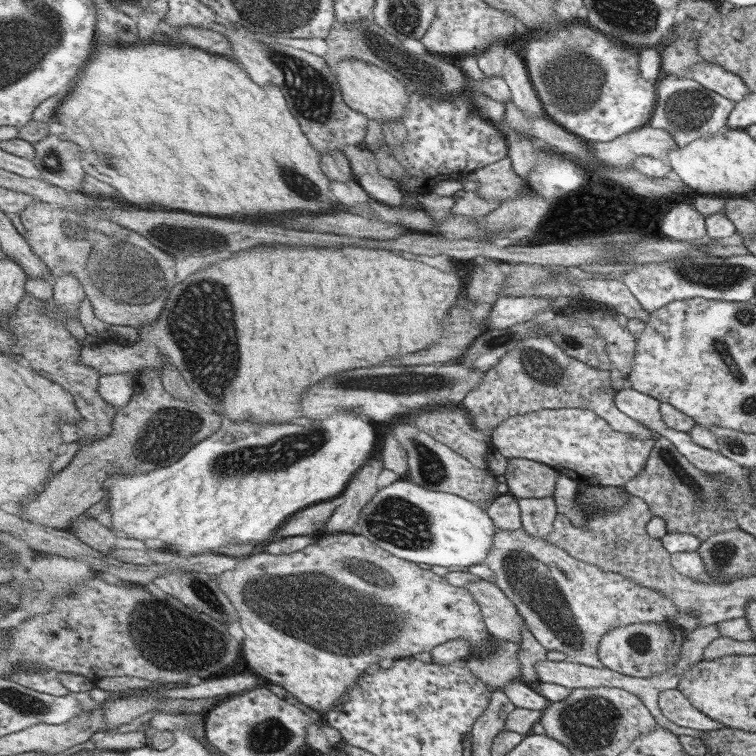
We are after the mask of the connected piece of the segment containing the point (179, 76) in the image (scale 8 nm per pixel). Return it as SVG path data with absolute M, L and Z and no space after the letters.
M161 34L151 40L139 38L131 44L109 44L99 38L89 60L81 76L77 76L75 88L61 102L55 122L65 126L61 138L79 144L83 150L79 158L83 160L85 172L91 170L89 152L101 156L103 164L97 170L97 178L115 186L125 202L137 206L167 206L213 218L337 210L337 200L329 192L329 178L321 168L321 154L305 136L301 122L297 122L289 106L287 94L279 86L259 86L235 60L189 46L181 40L163 42Z

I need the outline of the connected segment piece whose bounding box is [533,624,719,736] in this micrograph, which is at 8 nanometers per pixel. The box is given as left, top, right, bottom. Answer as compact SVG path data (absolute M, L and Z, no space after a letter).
M707 624L707 626L697 626L693 632L689 632L685 636L685 642L681 646L681 654L675 662L673 668L669 668L667 672L661 672L661 674L655 674L655 676L649 676L649 678L629 678L629 676L621 676L609 668L591 668L591 666L585 666L585 664L577 664L577 662L571 662L571 660L563 660L563 662L551 662L551 660L539 660L535 662L535 676L537 676L537 682L539 684L557 684L561 688L569 688L569 690L581 690L581 688L621 688L625 692L631 692L631 694L637 694L645 708L653 714L655 722L657 724L665 724L665 728L669 728L669 732L677 732L677 736L683 732L681 728L677 728L673 722L669 722L667 718L661 716L659 708L657 708L657 694L659 692L665 692L665 690L675 690L679 678L683 672L689 672L691 666L699 660L703 660L703 648L713 642L715 638L719 638L719 624Z

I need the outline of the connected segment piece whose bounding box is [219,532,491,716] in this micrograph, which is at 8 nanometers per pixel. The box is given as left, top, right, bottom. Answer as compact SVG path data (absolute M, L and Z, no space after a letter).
M329 532L329 534L319 534L315 538L315 544L307 546L301 552L295 554L283 554L283 556L273 556L273 554L257 554L257 556L249 556L249 558L241 558L239 566L233 572L227 572L223 576L219 576L219 584L225 590L229 602L239 610L241 614L241 628L245 632L243 638L243 654L247 658L247 666L253 668L253 672L257 672L261 678L265 678L267 682L273 682L281 688L285 688L289 692L289 698L293 698L295 702L299 702L303 708L311 708L315 710L319 716L329 712L337 702L341 702L343 694L357 684L357 680L361 680L361 676L365 676L365 672L369 672L373 666L377 666L377 662L381 658L415 658L417 652L431 652L431 648L437 648L439 644L445 644L447 640L453 638L467 638L471 644L471 652L483 652L483 648L489 644L489 630L483 622L483 614L481 608L477 606L477 602L473 602L473 596L465 590L465 588L457 588L451 586L449 582L445 582L441 576L429 572L429 570L421 570L417 568L417 564L411 564L407 560L395 558L393 554L381 550L379 546L375 546L373 542L365 540L363 536L353 536L353 534L345 534L345 532Z

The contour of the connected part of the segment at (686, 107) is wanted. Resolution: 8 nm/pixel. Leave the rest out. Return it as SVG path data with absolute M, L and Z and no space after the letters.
M667 76L657 82L657 106L649 126L653 130L665 130L675 146L685 146L695 138L707 138L713 134L723 134L727 130L727 116L733 112L733 102L721 98L715 92L707 92L699 84L687 78Z

